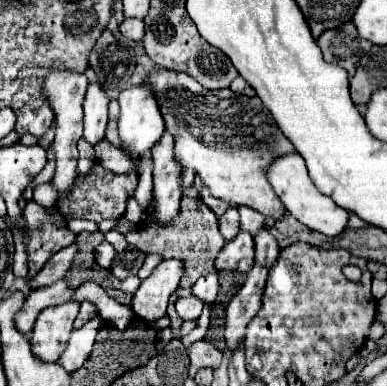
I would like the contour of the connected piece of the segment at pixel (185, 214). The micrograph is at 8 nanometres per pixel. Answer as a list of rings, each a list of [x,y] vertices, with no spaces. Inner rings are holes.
[[[190,187],[184,195],[182,195],[182,205],[180,205],[180,215],[168,225],[168,227],[146,227],[140,225],[138,231],[130,233],[126,237],[126,241],[130,245],[134,245],[140,251],[148,251],[148,253],[158,253],[164,259],[172,259],[178,257],[184,261],[184,275],[180,281],[180,287],[192,287],[196,283],[198,277],[206,275],[206,273],[216,273],[214,267],[214,259],[218,255],[218,251],[224,247],[224,237],[218,231],[218,219],[216,215],[198,199],[198,191],[194,187]]]

